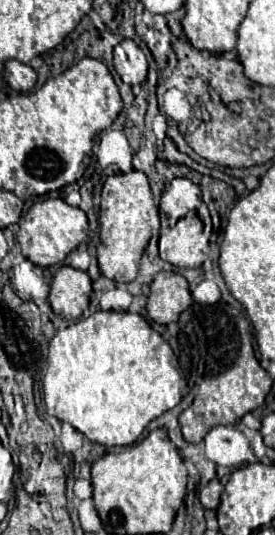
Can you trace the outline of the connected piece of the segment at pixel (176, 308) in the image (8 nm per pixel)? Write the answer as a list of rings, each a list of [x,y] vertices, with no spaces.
[[[159,272],[149,286],[147,314],[157,324],[171,324],[179,320],[191,302],[189,284],[181,274]]]

